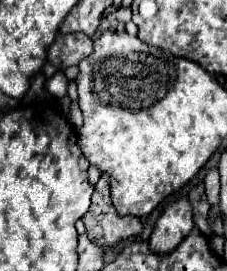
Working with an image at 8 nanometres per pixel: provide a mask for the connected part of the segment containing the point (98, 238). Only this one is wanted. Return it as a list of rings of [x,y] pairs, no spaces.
[[[102,173],[92,195],[92,205],[82,217],[86,233],[92,243],[100,247],[114,247],[122,239],[142,233],[138,217],[122,217],[110,201],[110,175]]]

